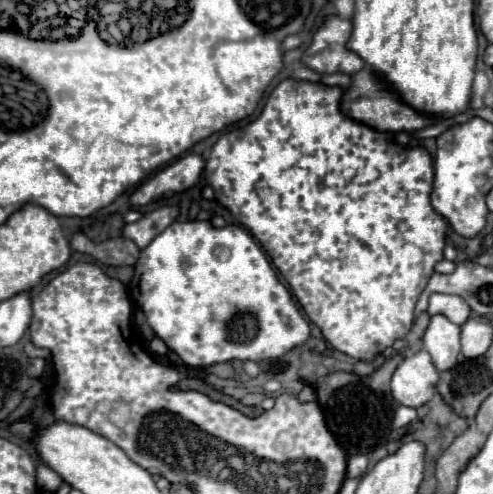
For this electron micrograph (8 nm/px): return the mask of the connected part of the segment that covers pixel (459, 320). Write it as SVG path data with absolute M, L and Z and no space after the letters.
M434 293L430 297L432 307L428 303L428 315L444 315L448 317L452 323L456 325L464 325L466 319L472 315L470 307L466 305L466 301L462 301L462 297L454 297L454 295L442 295L442 293Z

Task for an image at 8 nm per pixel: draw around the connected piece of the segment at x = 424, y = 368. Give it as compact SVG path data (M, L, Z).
M422 349L418 353L404 357L404 361L396 367L390 391L396 403L416 409L432 399L436 383L438 383L438 371L434 369L430 355Z

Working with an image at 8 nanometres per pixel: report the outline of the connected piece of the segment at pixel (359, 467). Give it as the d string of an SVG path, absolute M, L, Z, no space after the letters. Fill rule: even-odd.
M350 457L346 477L362 477L368 469L368 457Z

